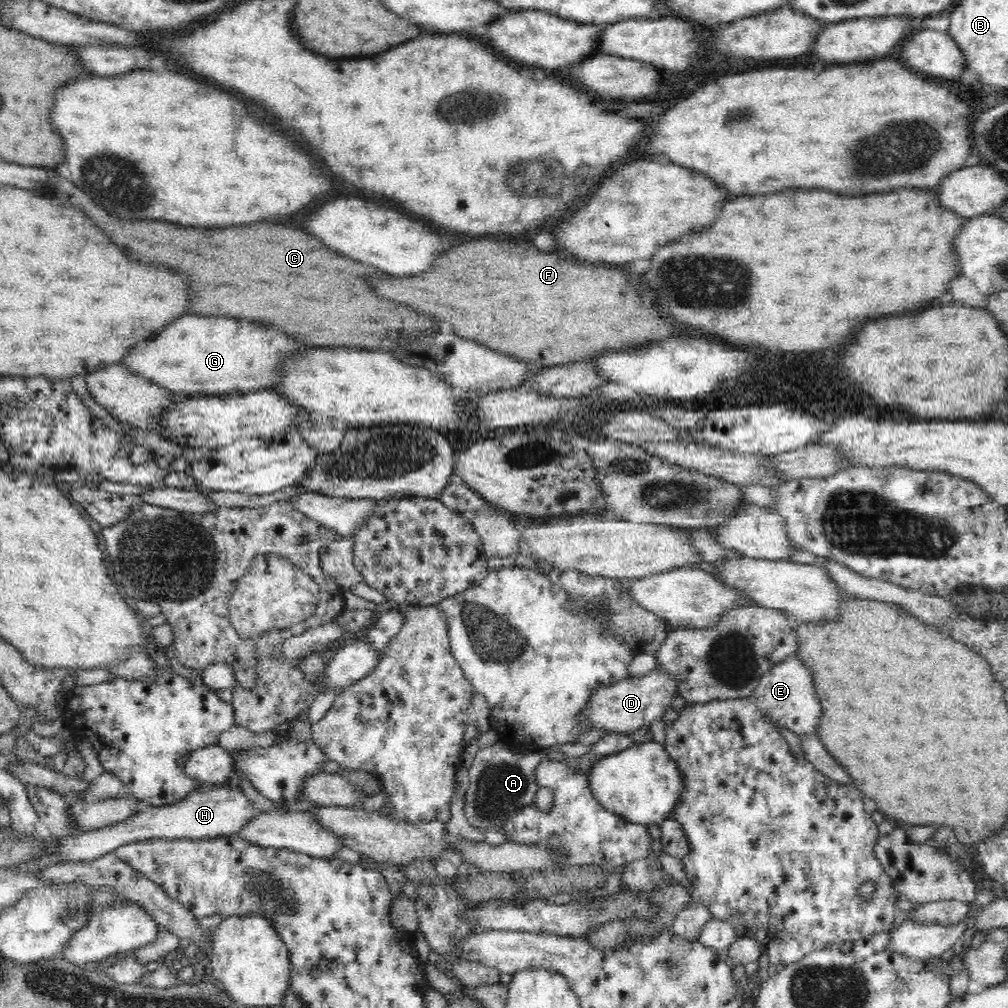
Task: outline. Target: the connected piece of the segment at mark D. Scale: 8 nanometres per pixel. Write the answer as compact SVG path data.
M652 669L639 677L630 677L608 687L598 688L598 692L588 702L589 710L585 713L583 722L593 724L593 728L608 732L634 733L642 726L662 722L668 708L674 708L674 700L680 698L680 681L674 673L664 669Z

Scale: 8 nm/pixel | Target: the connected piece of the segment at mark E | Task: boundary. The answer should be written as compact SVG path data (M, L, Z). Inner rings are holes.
M798 656L788 657L775 664L760 680L760 684L752 694L758 701L758 709L776 727L787 728L796 735L814 735L818 737L820 722L824 720L824 708L816 694L814 672L808 668L804 660Z

